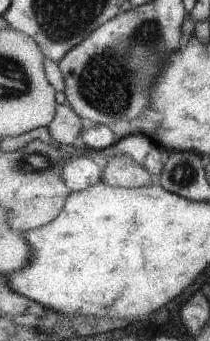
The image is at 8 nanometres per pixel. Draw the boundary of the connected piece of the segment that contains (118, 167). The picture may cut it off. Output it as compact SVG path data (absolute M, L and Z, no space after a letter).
M114 156L104 163L100 180L113 187L146 187L154 184L148 170L130 156Z

